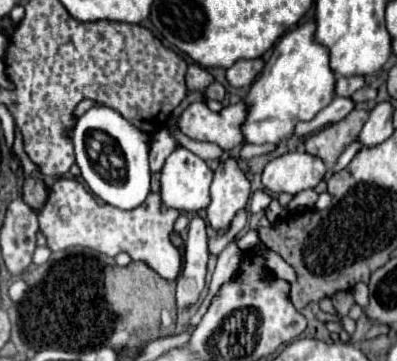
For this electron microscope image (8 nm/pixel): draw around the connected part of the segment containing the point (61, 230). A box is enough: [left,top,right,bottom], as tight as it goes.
[38,179,180,281]

